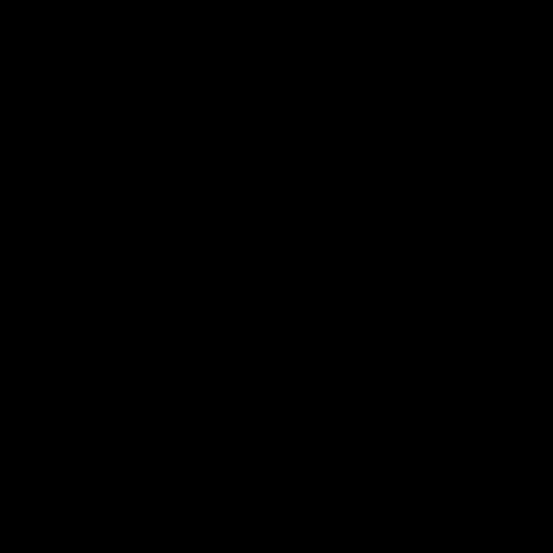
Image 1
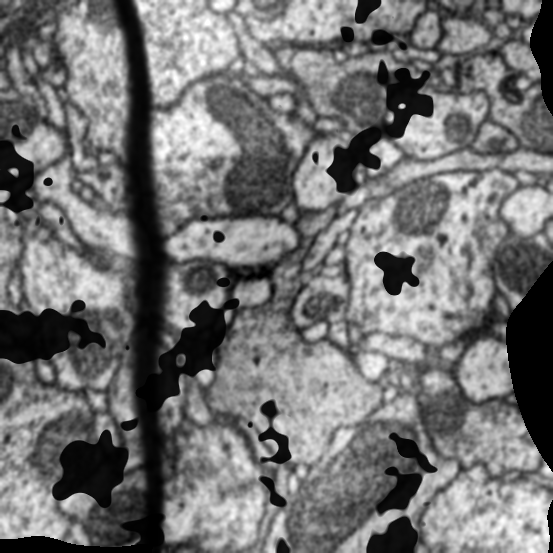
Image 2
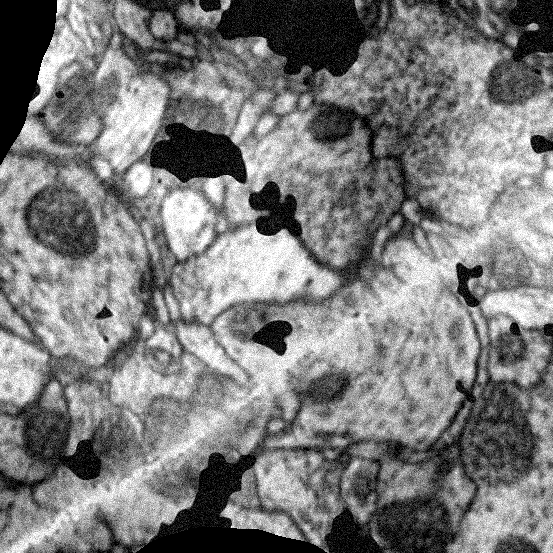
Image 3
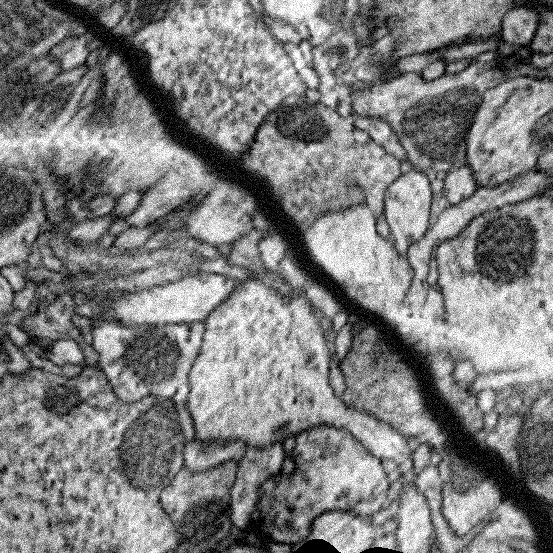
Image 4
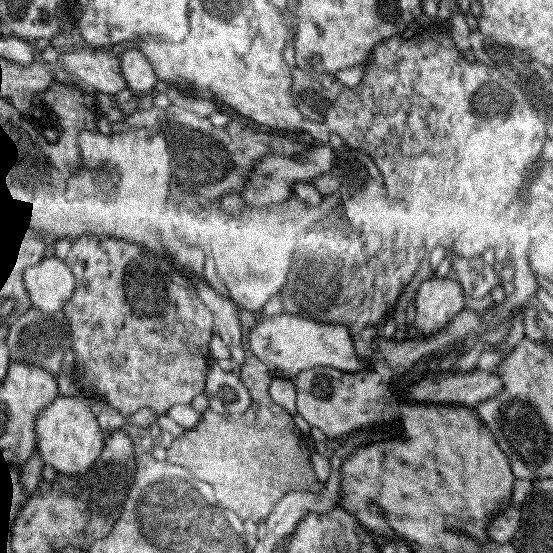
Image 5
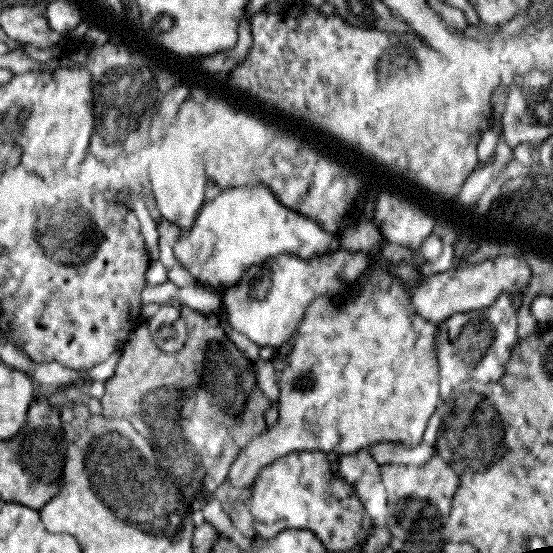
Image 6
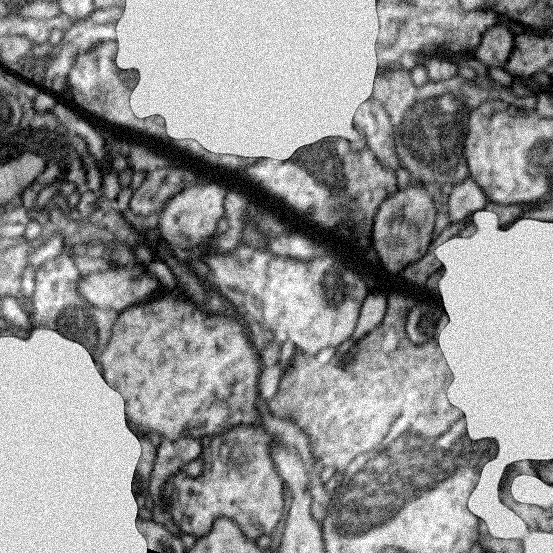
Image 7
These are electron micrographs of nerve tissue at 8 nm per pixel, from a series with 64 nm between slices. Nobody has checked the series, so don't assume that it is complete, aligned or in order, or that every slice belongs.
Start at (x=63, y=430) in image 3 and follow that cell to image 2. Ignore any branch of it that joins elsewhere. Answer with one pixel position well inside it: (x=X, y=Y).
(x=489, y=432)

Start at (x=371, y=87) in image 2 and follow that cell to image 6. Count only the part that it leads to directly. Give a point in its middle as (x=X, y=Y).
(x=130, y=82)

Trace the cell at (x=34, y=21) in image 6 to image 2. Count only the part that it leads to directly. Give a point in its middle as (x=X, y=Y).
(x=460, y=37)

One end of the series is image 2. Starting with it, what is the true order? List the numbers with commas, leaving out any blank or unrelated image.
2, 5, 7, 4, 6, 3

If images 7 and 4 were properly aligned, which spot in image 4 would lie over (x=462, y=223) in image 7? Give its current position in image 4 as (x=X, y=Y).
(x=456, y=208)

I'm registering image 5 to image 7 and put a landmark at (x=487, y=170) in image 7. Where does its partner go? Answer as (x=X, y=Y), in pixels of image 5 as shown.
(x=153, y=192)

